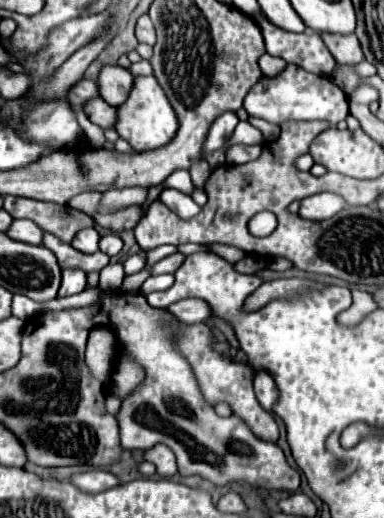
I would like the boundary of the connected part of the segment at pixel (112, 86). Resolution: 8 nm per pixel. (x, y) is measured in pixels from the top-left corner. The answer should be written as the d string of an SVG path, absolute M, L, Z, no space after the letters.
M103 66L99 72L97 86L99 86L101 98L107 104L119 106L129 96L129 90L133 86L133 76L129 70L121 68L121 66Z

